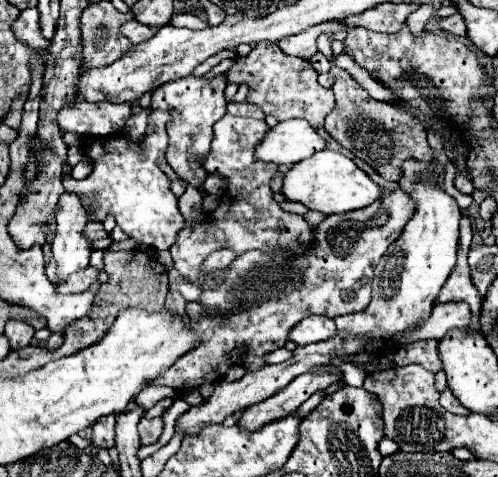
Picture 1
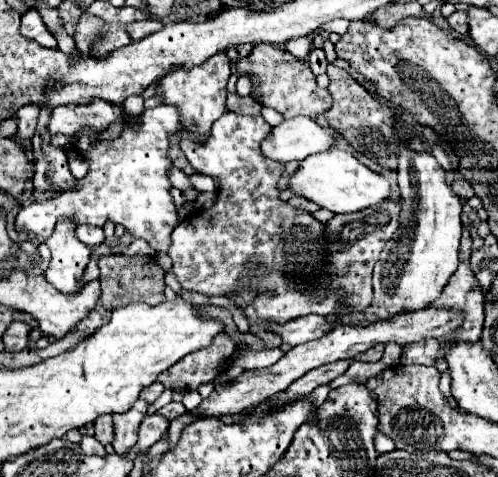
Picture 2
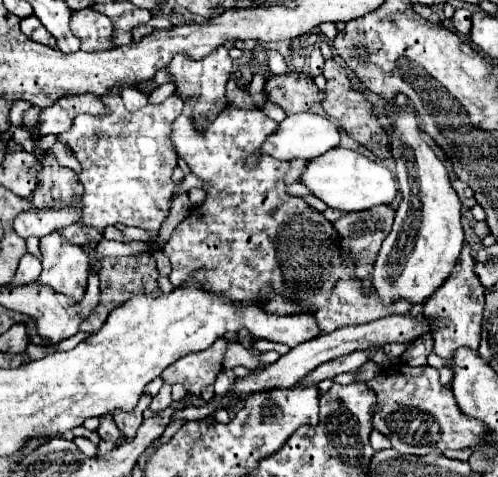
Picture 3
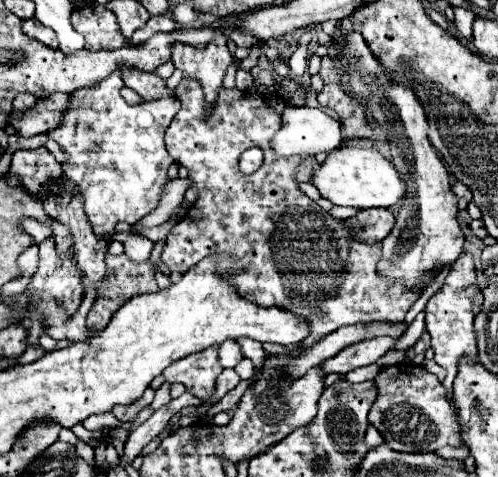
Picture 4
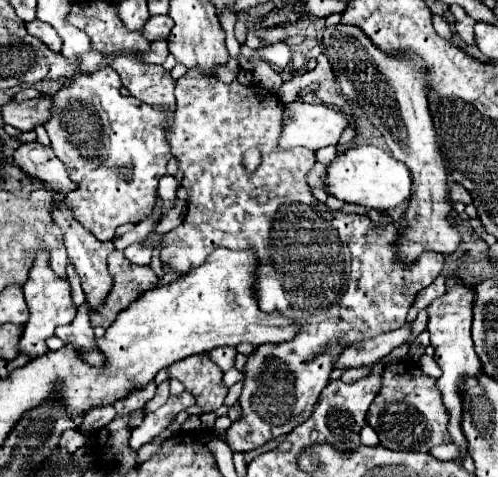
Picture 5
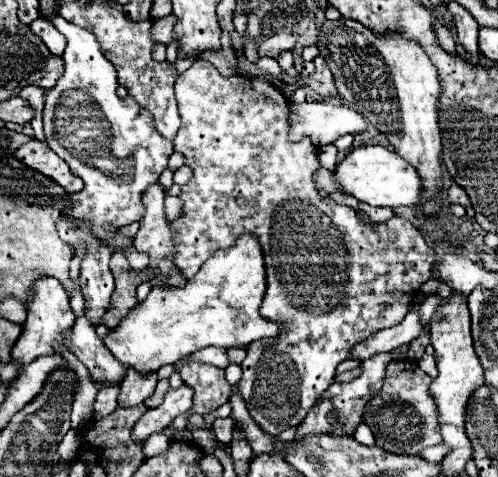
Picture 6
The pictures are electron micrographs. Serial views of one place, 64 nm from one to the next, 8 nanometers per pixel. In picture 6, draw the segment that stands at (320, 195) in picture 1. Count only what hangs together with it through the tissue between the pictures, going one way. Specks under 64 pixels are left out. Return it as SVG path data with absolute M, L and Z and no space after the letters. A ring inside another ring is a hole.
M358 146L342 162L336 164L334 178L342 194L354 196L358 202L370 206L416 206L422 198L422 184L418 172L396 152L390 152L382 146Z

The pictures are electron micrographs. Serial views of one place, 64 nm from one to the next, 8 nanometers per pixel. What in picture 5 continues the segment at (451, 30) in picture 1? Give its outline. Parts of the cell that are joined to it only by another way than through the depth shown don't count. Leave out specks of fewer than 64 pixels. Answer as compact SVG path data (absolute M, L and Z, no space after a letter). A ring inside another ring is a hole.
M450 6L450 12L456 18L456 32L458 32L458 36L466 44L474 44L474 24L476 24L476 20L472 20L472 16L468 16L460 6Z

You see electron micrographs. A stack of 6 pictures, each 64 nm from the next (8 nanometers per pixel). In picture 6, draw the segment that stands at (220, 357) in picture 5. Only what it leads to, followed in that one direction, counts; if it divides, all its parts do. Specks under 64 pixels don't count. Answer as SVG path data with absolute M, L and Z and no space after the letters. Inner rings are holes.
M206 348L206 350L200 350L200 352L194 352L192 356L184 358L186 360L200 360L200 362L208 362L208 364L214 364L218 368L226 368L230 364L230 358L226 354L226 348Z

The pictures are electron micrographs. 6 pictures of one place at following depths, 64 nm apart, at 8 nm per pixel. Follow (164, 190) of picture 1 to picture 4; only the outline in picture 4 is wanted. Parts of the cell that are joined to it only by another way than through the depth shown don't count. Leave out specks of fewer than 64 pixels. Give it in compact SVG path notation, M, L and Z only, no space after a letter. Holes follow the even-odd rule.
M112 74L110 78L106 78L94 88L84 88L74 92L74 102L72 108L64 114L64 124L48 132L48 136L56 140L68 154L68 162L62 164L64 174L68 174L70 180L78 180L78 184L86 184L84 212L96 236L104 240L112 234L118 222L128 222L130 226L134 226L156 208L162 190L168 182L168 168L174 164L164 144L164 132L172 122L172 118L178 114L180 100L176 96L168 96L168 98L144 102L140 106L130 106L120 96L122 86L124 86L122 78L118 74ZM22 220L20 228L30 234L36 242L42 242L52 234L52 224L50 222L38 222L38 220Z

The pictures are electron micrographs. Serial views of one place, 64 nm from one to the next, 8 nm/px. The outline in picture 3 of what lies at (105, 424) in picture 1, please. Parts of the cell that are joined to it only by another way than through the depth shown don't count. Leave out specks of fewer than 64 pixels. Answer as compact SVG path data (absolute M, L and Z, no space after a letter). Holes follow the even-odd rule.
M102 416L100 418L100 426L98 426L98 436L102 438L102 440L118 440L118 430L116 430L116 424L114 424L114 420L112 420L112 416Z

